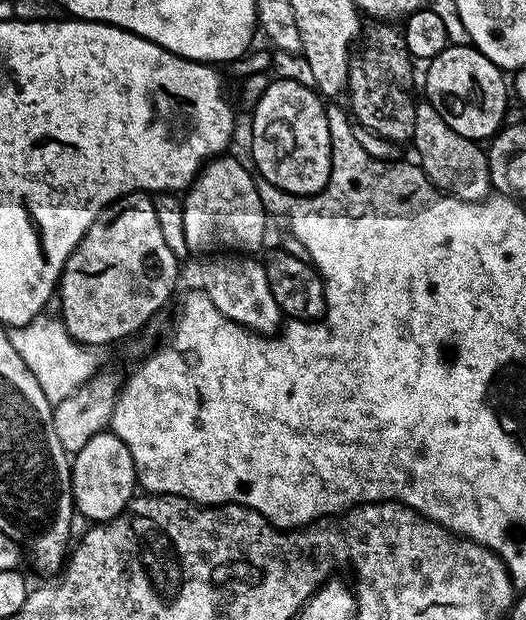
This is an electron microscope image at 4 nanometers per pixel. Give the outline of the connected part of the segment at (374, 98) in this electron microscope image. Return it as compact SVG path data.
M388 21L377 22L369 31L367 28L363 43L364 52L360 59L351 60L350 78L346 88L348 99L352 102L351 118L361 128L372 131L378 137L404 145L412 139L414 133L417 100L412 99L410 92L400 88L407 81L414 66L407 48L404 47L401 28Z

